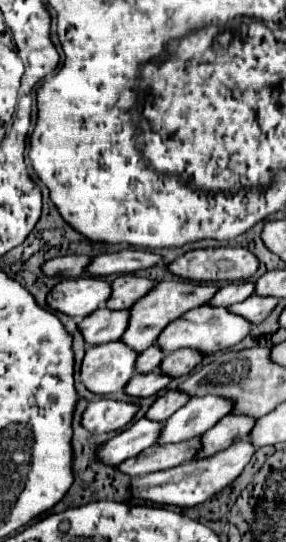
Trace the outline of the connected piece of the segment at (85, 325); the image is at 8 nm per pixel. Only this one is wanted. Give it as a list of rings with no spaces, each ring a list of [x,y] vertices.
[[[96,309],[78,323],[78,329],[88,345],[102,345],[108,341],[118,341],[128,325],[128,311],[110,311]]]

